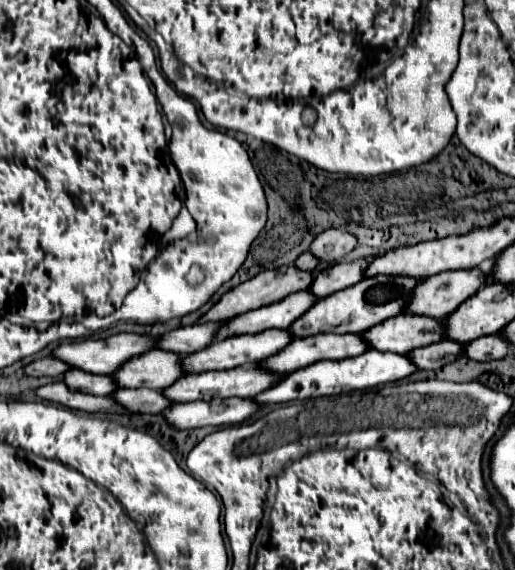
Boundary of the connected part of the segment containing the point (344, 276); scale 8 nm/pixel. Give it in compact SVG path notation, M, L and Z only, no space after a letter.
M362 257L362 259L350 261L350 263L330 265L314 277L314 283L310 285L310 291L318 299L322 299L326 295L332 295L334 291L342 291L346 287L352 287L352 285L356 285L364 279L366 267L370 267L372 261L374 261L374 257Z

